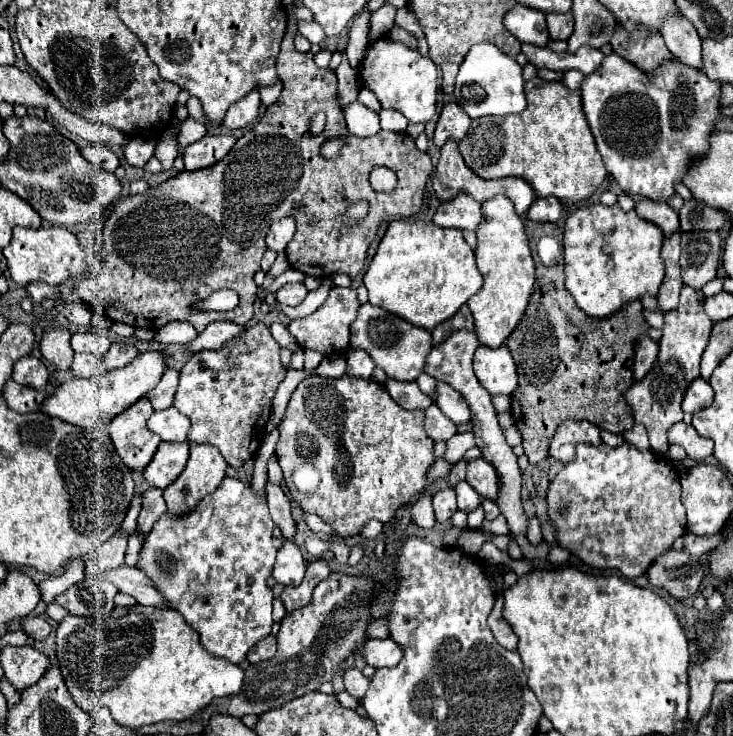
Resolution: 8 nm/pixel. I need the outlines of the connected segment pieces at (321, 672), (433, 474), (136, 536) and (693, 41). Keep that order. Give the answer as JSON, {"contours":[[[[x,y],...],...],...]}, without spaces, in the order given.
{"contours":[[[[340,571],[330,573],[314,589],[310,605],[286,613],[280,621],[280,631],[276,635],[278,651],[274,659],[254,663],[244,675],[240,693],[214,699],[206,711],[234,717],[244,717],[250,713],[262,715],[292,699],[318,691],[322,683],[332,681],[338,665],[346,657],[354,655],[368,639],[366,629],[370,623],[372,605],[382,591],[388,591],[386,585],[368,575],[346,575]]],[[[438,457],[438,459],[432,463],[432,467],[426,471],[426,481],[432,483],[432,481],[436,481],[436,479],[442,479],[442,477],[448,475],[448,471],[450,471],[450,465],[448,465],[444,459]]],[[[136,529],[132,535],[130,535],[130,539],[128,539],[128,551],[126,551],[126,563],[132,567],[132,565],[136,565],[136,557],[138,557],[138,549],[142,547],[142,533]]],[[[674,15],[674,17],[666,17],[660,25],[660,35],[666,41],[666,47],[672,51],[672,55],[676,59],[680,59],[682,63],[702,69],[702,47],[700,47],[700,37],[694,29],[694,25],[682,17],[682,15]]]]}

